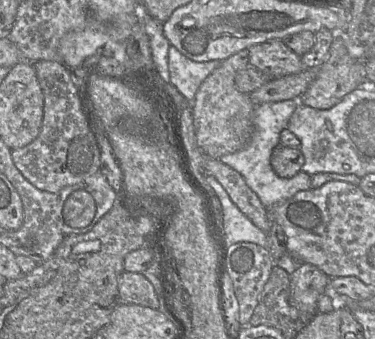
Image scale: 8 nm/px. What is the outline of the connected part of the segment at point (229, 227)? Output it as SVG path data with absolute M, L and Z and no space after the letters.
M212 174L206 177L206 183L211 187L216 196L218 197L223 212L223 231L228 246L237 242L252 242L268 249L268 235L259 229L231 200L230 196L223 188L223 186L216 180Z

